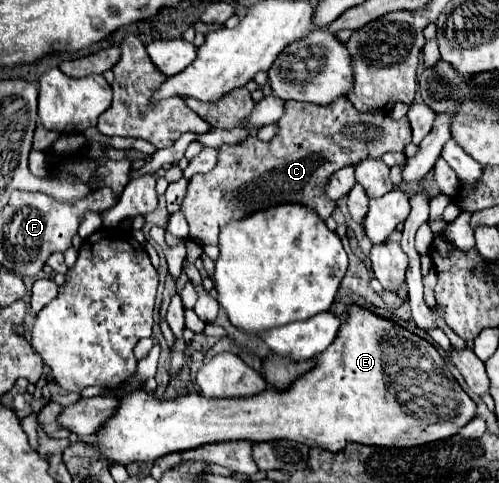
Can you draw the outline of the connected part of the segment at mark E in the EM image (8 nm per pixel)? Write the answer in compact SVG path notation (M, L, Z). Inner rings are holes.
M350 305L346 319L342 321L336 339L326 351L316 355L316 365L300 375L290 387L274 389L266 387L262 393L238 399L210 399L202 393L180 395L176 399L158 399L148 389L136 389L120 397L120 403L106 419L106 423L94 433L96 441L88 443L108 461L116 465L130 463L154 463L156 459L174 451L188 451L208 443L222 441L300 441L310 447L322 447L326 451L342 451L348 443L378 445L378 447L416 447L438 439L452 437L476 415L476 403L464 393L458 381L452 377L446 361L430 341L400 327L398 323L376 315L360 305Z

